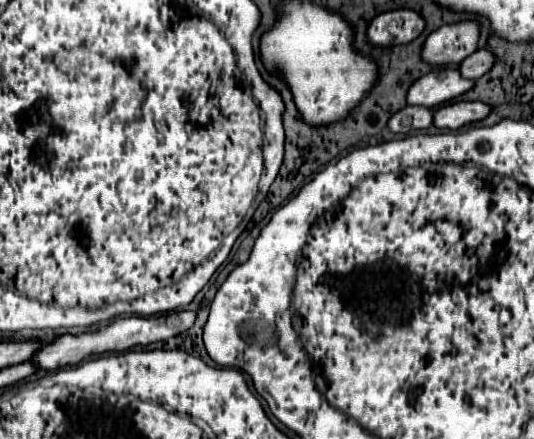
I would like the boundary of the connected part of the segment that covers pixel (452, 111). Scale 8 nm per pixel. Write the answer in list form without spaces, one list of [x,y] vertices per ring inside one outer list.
[[[459,101],[435,111],[435,127],[439,129],[461,129],[467,123],[485,119],[491,113],[491,107],[481,101]]]

